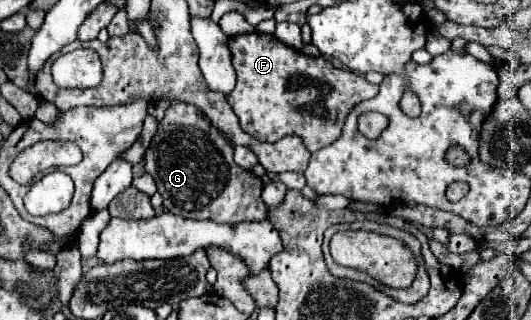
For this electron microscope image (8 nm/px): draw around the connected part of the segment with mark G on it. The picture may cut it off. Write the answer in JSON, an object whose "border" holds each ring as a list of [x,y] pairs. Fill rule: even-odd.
{"border":[[[169,100],[169,104],[145,156],[145,172],[155,180],[157,192],[163,196],[163,208],[185,218],[225,224],[265,220],[269,206],[261,200],[263,182],[235,164],[233,144],[227,136],[201,110],[177,100]]]}

